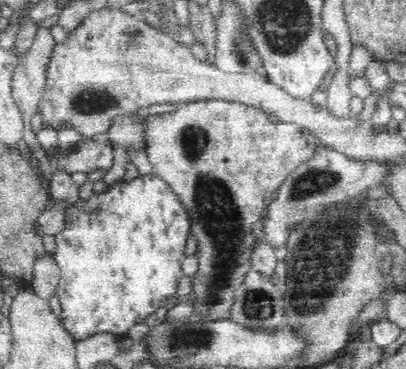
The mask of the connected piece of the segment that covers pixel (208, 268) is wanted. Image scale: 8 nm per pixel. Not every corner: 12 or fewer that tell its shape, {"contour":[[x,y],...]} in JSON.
{"contour":[[227,99],[146,118],[197,242],[189,324],[230,318],[253,224],[327,147]]}

